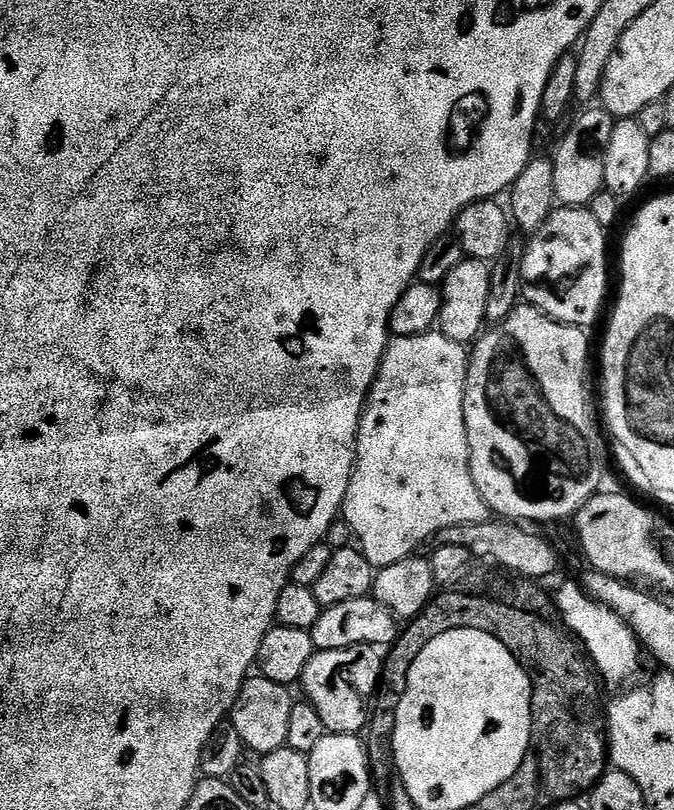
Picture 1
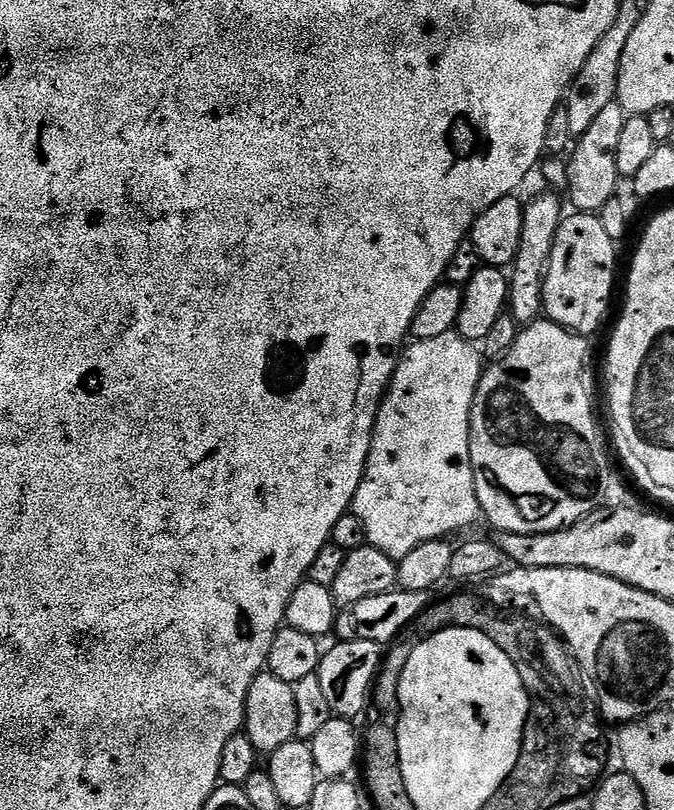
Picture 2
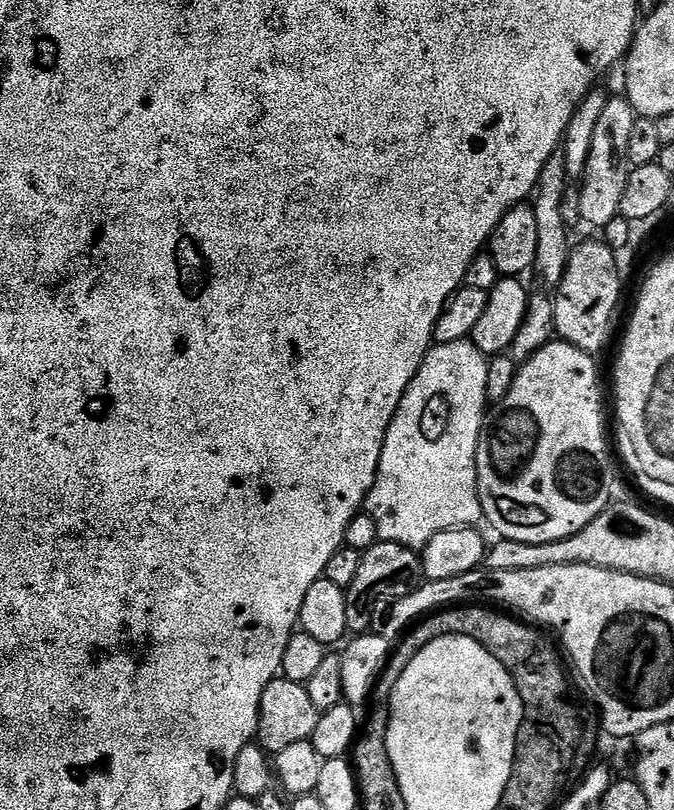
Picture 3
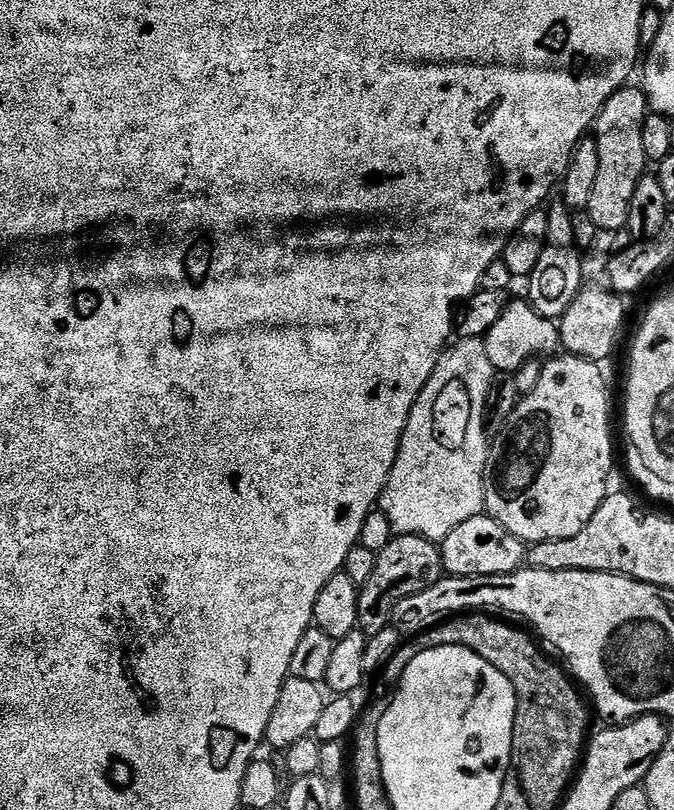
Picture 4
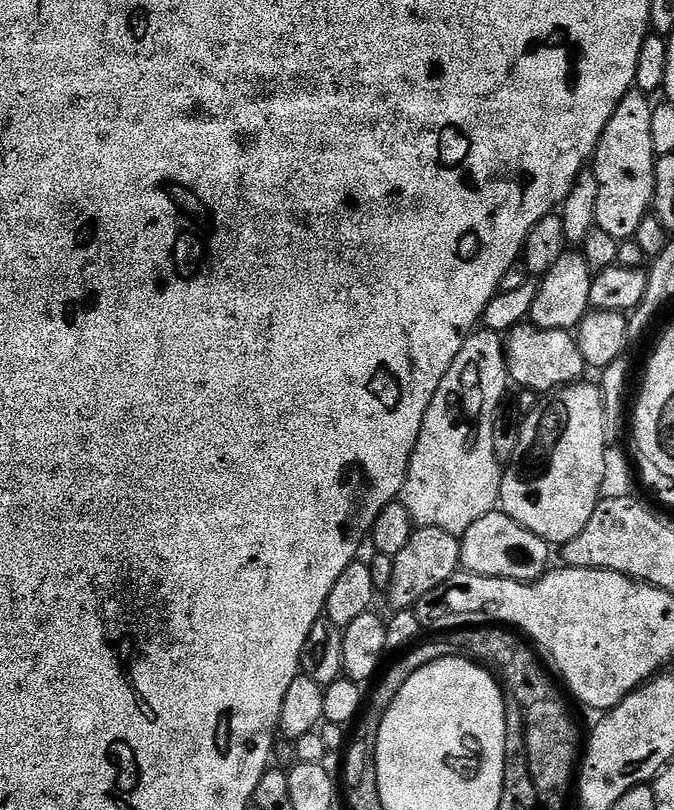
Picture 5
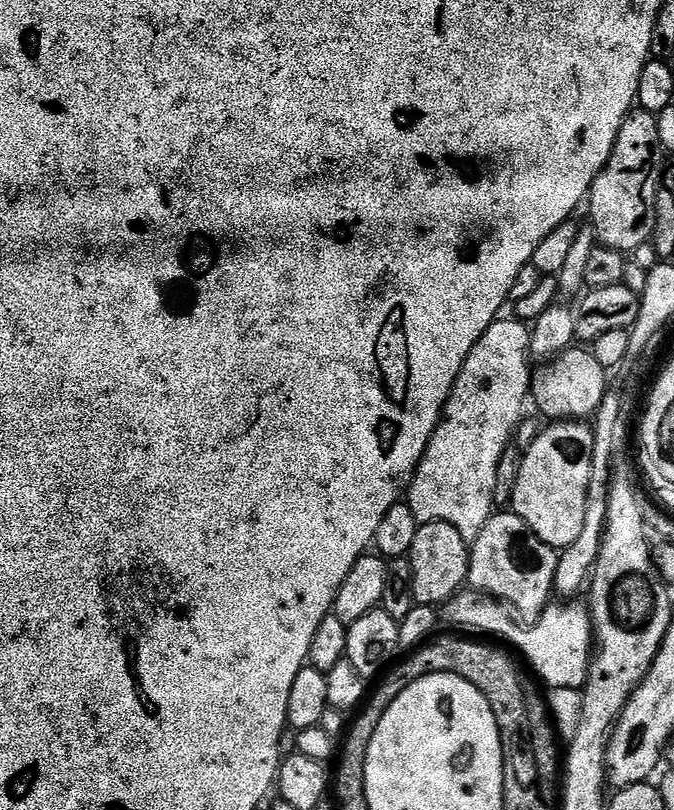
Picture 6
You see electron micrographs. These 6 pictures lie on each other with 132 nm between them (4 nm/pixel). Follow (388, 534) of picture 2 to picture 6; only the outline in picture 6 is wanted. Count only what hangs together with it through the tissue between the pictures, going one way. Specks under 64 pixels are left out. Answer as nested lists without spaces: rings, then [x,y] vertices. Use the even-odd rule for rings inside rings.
[[[498,318],[482,334],[482,338],[470,350],[462,370],[444,404],[444,415],[426,446],[426,454],[416,468],[416,473],[408,486],[406,503],[414,510],[414,518],[421,522],[445,520],[462,538],[469,542],[478,538],[486,522],[494,514],[494,486],[498,478],[498,462],[504,451],[513,443],[517,425],[525,415],[524,403],[530,400],[533,369],[528,368],[530,361],[529,325],[515,318]]]

